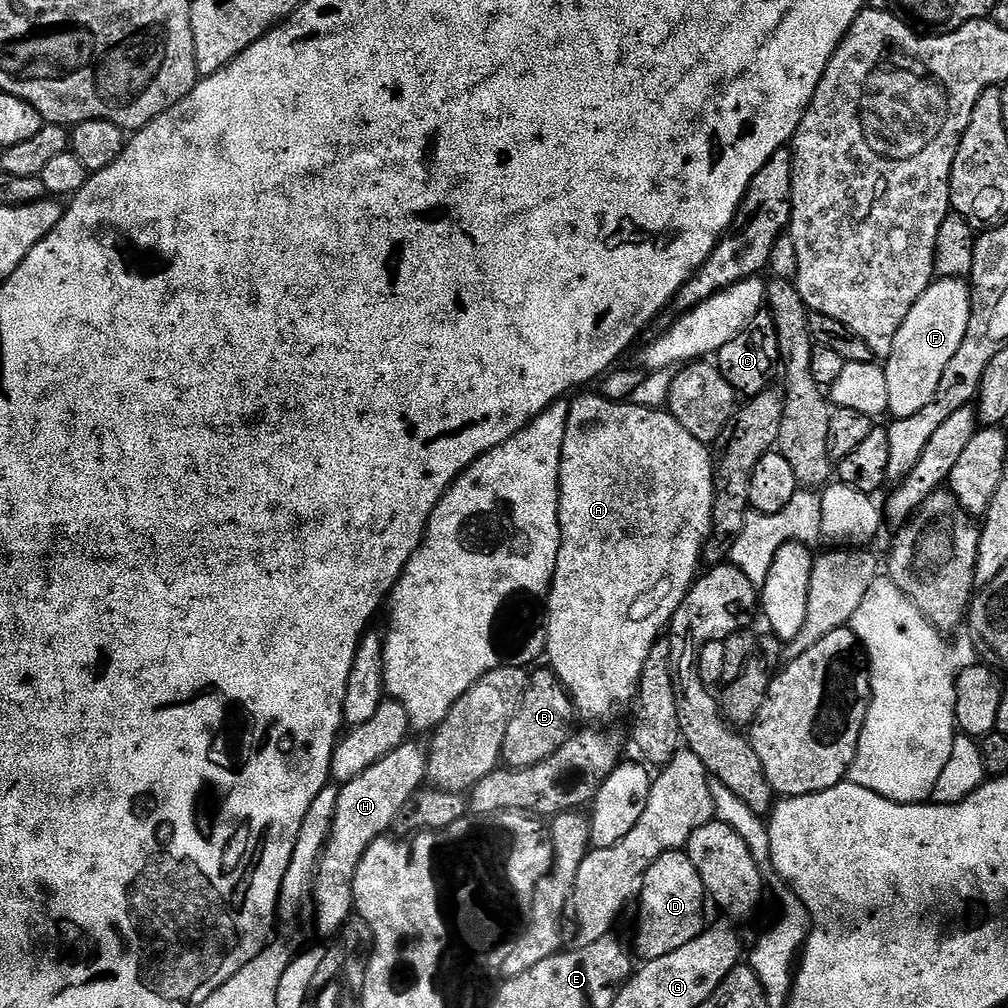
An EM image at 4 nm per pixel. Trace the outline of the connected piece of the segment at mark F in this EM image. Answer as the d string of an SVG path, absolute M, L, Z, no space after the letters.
M937 279L924 291L922 298L914 302L914 310L906 314L906 322L902 322L894 338L894 350L890 350L883 365L886 391L890 397L888 412L895 419L918 414L918 410L922 410L922 406L934 398L946 365L950 358L954 358L954 354L958 354L962 338L966 338L971 309L972 293L964 280Z

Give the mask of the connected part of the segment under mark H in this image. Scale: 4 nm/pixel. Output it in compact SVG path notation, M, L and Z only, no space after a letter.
M406 742L398 746L386 758L374 762L358 778L343 781L336 813L332 819L332 829L324 843L324 854L316 870L314 881L314 904L316 900L316 924L324 936L332 936L347 925L354 912L352 902L352 879L362 854L376 840L381 839L391 829L398 810L406 806L408 799L419 792L428 773L428 753L423 747Z

